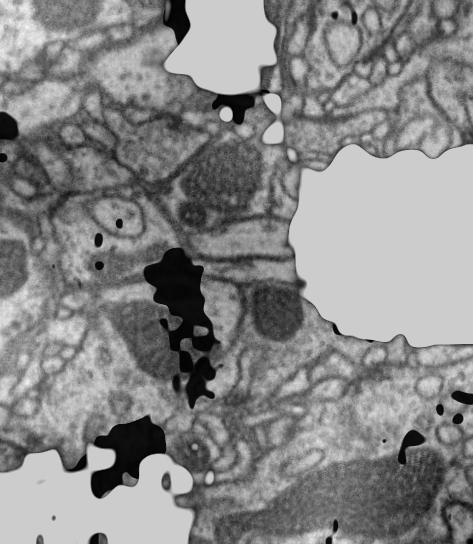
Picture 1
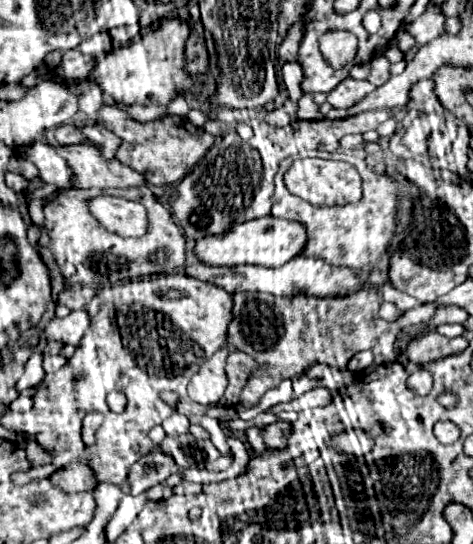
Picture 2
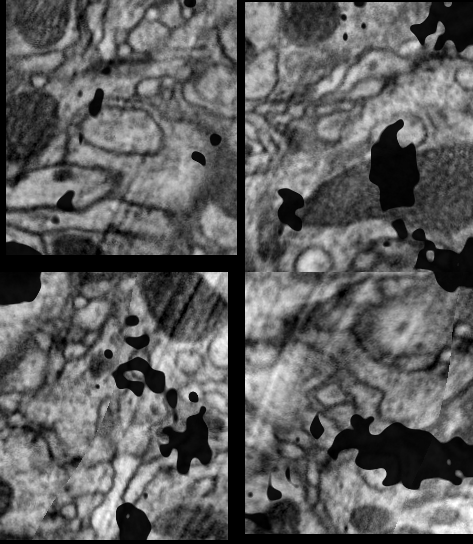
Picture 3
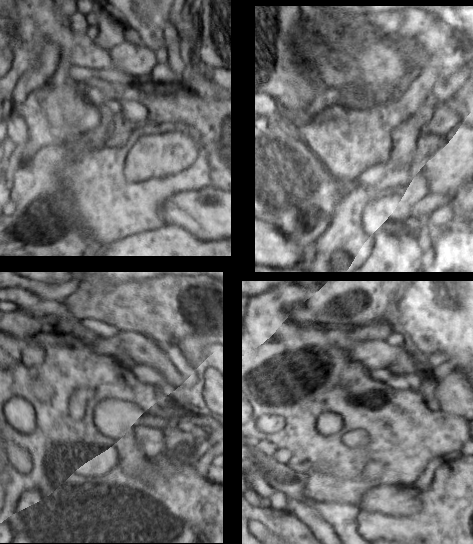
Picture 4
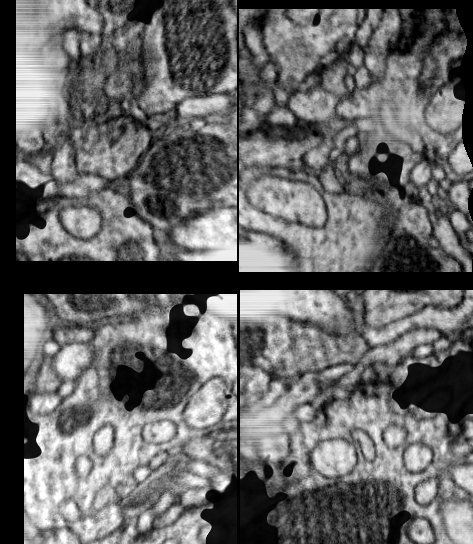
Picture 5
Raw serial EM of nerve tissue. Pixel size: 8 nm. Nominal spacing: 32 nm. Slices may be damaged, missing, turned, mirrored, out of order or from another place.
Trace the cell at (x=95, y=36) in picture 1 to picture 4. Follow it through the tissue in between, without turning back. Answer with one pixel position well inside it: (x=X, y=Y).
(x=415, y=20)

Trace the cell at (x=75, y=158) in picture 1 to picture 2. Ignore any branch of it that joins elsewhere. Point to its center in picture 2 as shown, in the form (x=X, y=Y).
(x=93, y=173)

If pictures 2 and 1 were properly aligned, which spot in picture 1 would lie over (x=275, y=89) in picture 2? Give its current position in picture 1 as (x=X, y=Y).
(x=281, y=85)

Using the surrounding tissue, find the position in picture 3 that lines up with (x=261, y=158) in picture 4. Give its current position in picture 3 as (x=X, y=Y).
(x=39, y=113)

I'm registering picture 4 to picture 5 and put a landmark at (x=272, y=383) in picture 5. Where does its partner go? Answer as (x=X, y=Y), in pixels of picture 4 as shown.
(x=176, y=348)

